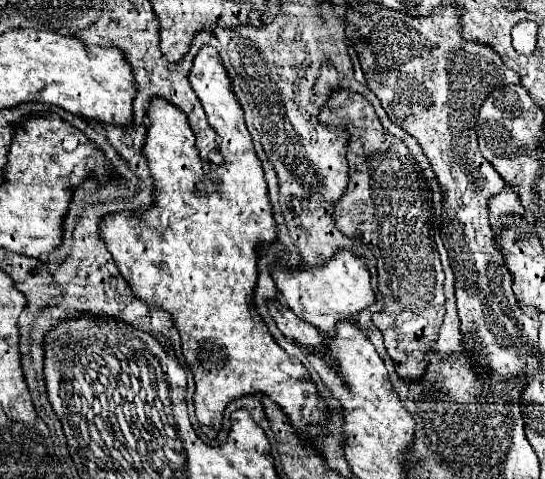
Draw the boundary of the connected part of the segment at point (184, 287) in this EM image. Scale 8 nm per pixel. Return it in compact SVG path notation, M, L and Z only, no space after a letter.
M207 45L197 53L191 69L191 85L207 113L209 125L223 139L223 147L219 147L223 165L217 167L213 163L199 161L199 153L195 153L195 137L183 117L183 111L175 109L175 105L167 105L167 101L151 101L143 153L149 159L157 203L141 217L127 217L127 213L105 217L101 225L103 241L133 295L171 315L181 335L183 357L195 379L195 415L207 439L217 439L217 433L223 427L223 411L231 401L249 393L261 393L283 409L291 427L299 437L303 437L303 441L315 443L317 437L309 435L309 429L323 427L331 409L327 403L319 401L317 387L303 363L297 357L287 355L275 343L263 317L255 309L253 293L257 287L259 247L277 241L277 223L273 219L263 167L255 155L251 135L243 121L243 109L233 93L231 79L221 65L221 57L213 47Z

